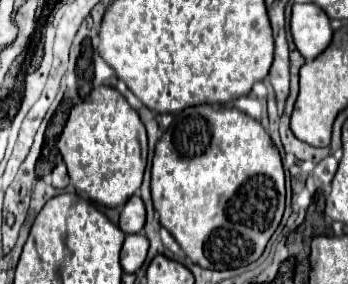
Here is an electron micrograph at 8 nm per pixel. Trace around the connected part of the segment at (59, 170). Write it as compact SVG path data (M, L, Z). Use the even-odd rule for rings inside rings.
M60 162L52 170L52 186L58 188L58 190L64 190L68 184L70 184L70 178L68 178L68 172L66 172L66 164Z

